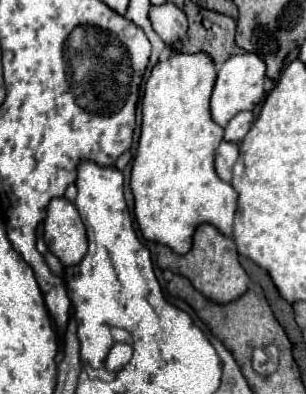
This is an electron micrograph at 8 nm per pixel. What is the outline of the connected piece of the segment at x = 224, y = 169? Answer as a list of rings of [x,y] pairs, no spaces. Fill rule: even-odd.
[[[221,142],[215,152],[215,170],[217,176],[225,182],[231,182],[231,168],[239,156],[239,148],[235,142]]]

